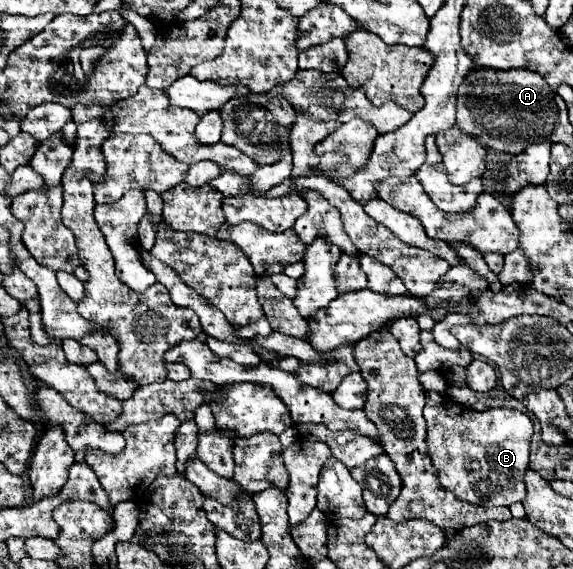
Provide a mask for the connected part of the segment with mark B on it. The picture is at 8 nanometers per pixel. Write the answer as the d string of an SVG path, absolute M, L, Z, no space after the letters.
M425 393L425 409L423 417L427 421L427 449L431 463L437 469L439 485L447 491L451 491L461 501L469 501L483 507L495 507L495 505L513 505L523 501L525 497L525 473L529 469L529 441L533 437L533 421L529 415L517 409L487 409L483 413L467 409L455 401L451 401L447 395L439 393Z

